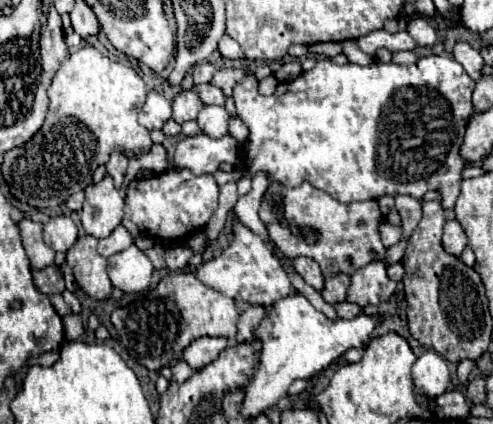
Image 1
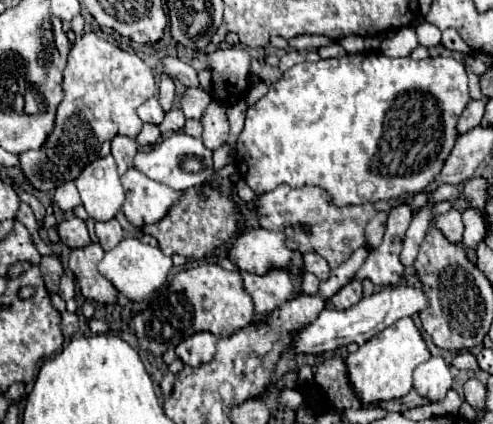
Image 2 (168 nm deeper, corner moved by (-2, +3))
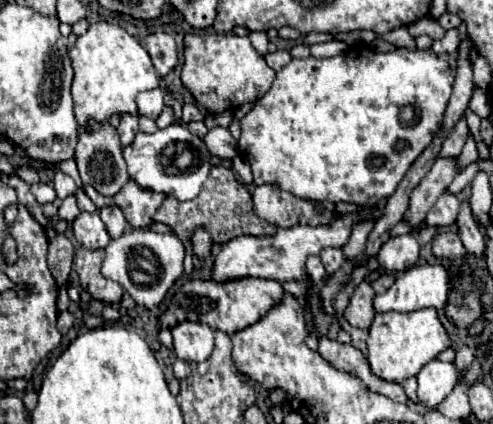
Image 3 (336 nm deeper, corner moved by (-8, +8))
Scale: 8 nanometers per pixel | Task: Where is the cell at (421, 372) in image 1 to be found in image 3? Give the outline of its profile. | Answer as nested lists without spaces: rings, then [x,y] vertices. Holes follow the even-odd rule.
[[[434,358],[420,370],[416,378],[418,378],[416,390],[418,404],[426,408],[436,408],[456,384],[456,368],[454,364],[440,362]]]

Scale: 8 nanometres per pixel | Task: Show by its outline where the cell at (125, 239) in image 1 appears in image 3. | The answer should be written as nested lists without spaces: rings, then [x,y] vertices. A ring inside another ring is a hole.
[[[106,206],[100,210],[100,218],[106,224],[112,238],[120,238],[126,226],[126,218],[118,206]]]

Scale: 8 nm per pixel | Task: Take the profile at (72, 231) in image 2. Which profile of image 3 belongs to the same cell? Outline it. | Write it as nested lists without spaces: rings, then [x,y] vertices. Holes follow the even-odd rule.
[[[82,212],[74,222],[72,222],[72,230],[76,240],[88,248],[88,250],[98,250],[98,248],[106,248],[110,244],[110,234],[104,226],[104,222],[100,220],[98,212]]]

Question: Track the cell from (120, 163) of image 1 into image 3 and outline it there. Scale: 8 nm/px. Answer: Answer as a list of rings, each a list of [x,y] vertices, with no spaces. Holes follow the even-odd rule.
[[[124,114],[122,120],[120,120],[120,124],[118,124],[118,134],[120,134],[122,146],[130,144],[132,136],[136,136],[136,132],[138,132],[138,116]]]

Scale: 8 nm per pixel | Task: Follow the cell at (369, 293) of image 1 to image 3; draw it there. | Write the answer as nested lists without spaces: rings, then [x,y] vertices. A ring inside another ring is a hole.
[[[404,234],[390,238],[380,248],[376,258],[380,262],[380,268],[384,268],[386,272],[402,272],[406,268],[412,268],[418,262],[418,256],[420,256],[420,244],[416,236]]]

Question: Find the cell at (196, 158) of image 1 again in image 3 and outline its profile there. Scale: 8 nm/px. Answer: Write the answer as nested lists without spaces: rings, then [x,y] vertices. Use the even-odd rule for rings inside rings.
[[[174,122],[164,130],[156,130],[154,134],[138,132],[134,142],[124,146],[122,150],[124,150],[124,160],[128,164],[128,176],[140,188],[152,190],[152,192],[162,192],[166,196],[174,196],[180,202],[194,200],[198,196],[204,180],[208,178],[208,172],[210,172],[210,152],[206,148],[206,144],[198,136],[190,134],[188,128],[180,122]],[[172,142],[178,144],[178,148],[180,148],[180,164],[178,164],[178,170],[166,172],[166,168],[162,164],[162,152]],[[182,154],[186,154],[186,156],[182,156]]]

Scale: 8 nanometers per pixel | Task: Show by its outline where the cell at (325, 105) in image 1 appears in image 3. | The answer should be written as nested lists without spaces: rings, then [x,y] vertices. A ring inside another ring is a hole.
[[[350,48],[348,52],[334,56],[334,58],[306,58],[306,60],[292,60],[288,66],[284,66],[272,84],[272,88],[254,102],[252,110],[240,120],[242,136],[238,140],[238,152],[240,156],[250,164],[254,174],[254,184],[276,184],[282,190],[302,198],[302,200],[328,200],[332,204],[336,202],[354,202],[358,206],[372,206],[380,200],[386,200],[396,190],[402,176],[408,172],[410,164],[420,156],[420,152],[432,142],[432,136],[436,134],[436,128],[440,128],[440,120],[444,118],[444,108],[448,106],[450,94],[452,94],[452,80],[454,74],[450,72],[450,66],[440,60],[434,52],[428,50],[408,50],[398,48],[394,52],[376,52],[372,48]]]

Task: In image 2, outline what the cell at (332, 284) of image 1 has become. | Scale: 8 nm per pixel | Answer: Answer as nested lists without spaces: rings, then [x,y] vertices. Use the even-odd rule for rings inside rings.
[[[352,279],[346,283],[330,301],[336,309],[348,309],[350,305],[356,305],[362,299],[362,283],[358,279]]]

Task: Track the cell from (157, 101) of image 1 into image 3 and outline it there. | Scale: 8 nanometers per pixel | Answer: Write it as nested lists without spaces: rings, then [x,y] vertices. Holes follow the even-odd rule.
[[[154,88],[154,90],[146,90],[146,92],[140,92],[136,96],[136,106],[138,106],[138,114],[140,116],[146,116],[146,118],[152,118],[156,120],[164,108],[164,100],[162,100],[162,90],[160,88]]]

